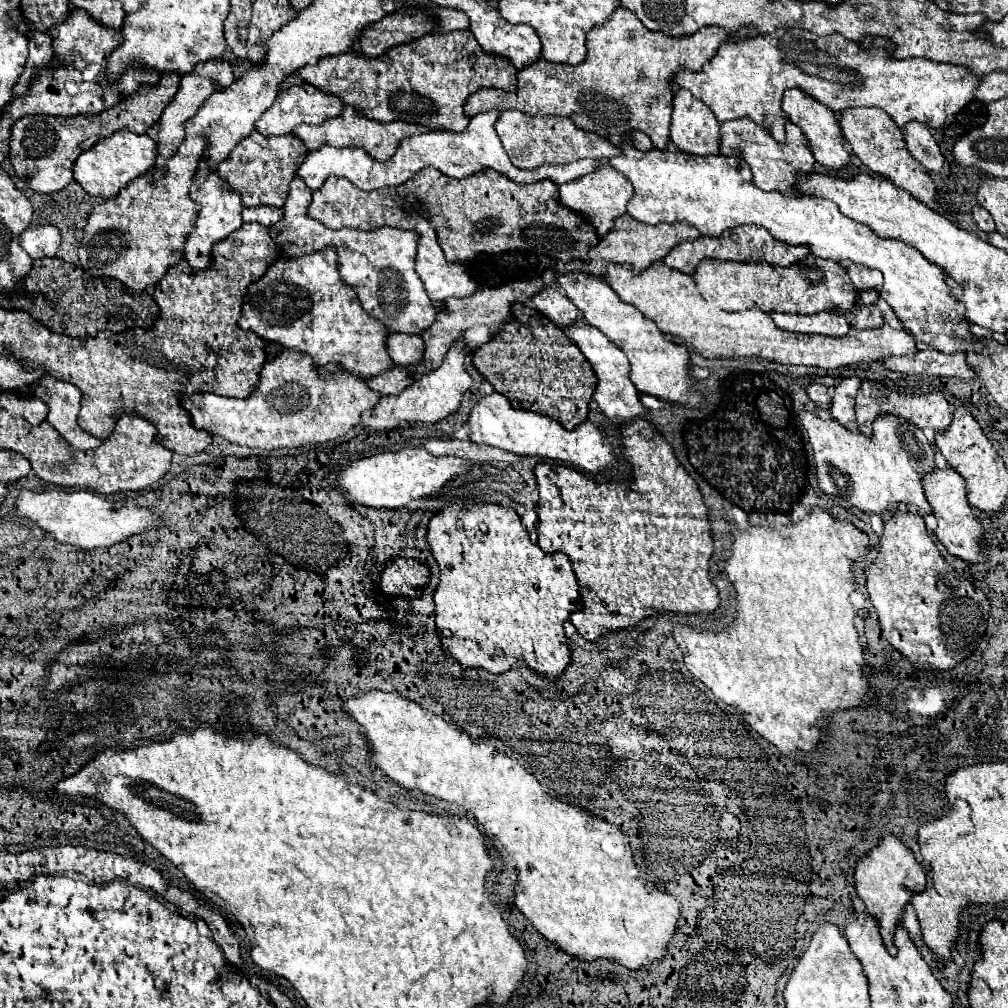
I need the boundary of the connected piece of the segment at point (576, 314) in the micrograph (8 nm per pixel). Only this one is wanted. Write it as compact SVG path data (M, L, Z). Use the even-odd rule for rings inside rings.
M546 286L542 294L536 294L532 298L532 306L560 328L568 328L582 320L580 310L560 294L558 286Z

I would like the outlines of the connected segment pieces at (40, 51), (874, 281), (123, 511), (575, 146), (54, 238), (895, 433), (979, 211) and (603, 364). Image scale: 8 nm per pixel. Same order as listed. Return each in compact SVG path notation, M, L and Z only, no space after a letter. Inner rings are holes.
M34 32L30 38L30 56L26 62L26 70L22 72L18 84L14 86L14 94L20 94L20 90L28 86L28 78L32 78L32 70L40 70L40 66L48 66L48 62L52 62L50 36Z
M840 262L848 274L850 274L850 280L852 284L858 288L858 290L880 290L882 288L882 274L880 270L872 270L872 268L866 268L866 266L860 266L860 264L854 264L854 262Z
M58 488L42 494L22 490L16 500L16 512L38 522L46 530L46 534L50 534L58 542L74 544L84 550L98 548L98 546L114 546L134 534L140 534L144 530L156 530L164 524L164 520L152 514L148 508L124 504L124 502L110 502L88 490L64 492Z
M504 110L496 122L496 132L506 154L510 156L510 162L522 170L534 170L544 164L568 164L582 158L610 160L620 154L620 148L608 138L594 132L584 132L568 118L528 118L518 110Z
M56 226L26 228L20 234L20 246L30 254L30 258L44 258L44 254L56 254L60 246L60 230L56 230Z
M802 412L798 418L814 448L820 490L826 496L838 498L838 506L848 512L854 508L862 514L884 514L890 512L892 506L912 504L918 506L920 514L932 514L924 496L922 476L930 474L936 464L930 442L920 428L902 418L880 416L874 422L874 438L864 438L864 434L852 432L836 420L822 420L812 412Z
M974 206L974 210L972 210L972 216L974 216L974 220L976 220L976 224L980 226L980 230L984 230L986 234L990 234L990 232L994 232L994 220L992 220L992 216L990 216L990 212L988 210L984 210L982 206Z
M584 322L572 326L572 330L566 330L566 334L580 348L580 352L586 356L586 360L590 362L592 370L598 376L594 400L604 412L604 416L610 420L620 420L620 422L630 422L634 418L646 416L648 410L642 406L640 392L634 388L630 380L630 366L628 366L628 358L624 356L624 352L614 342L610 342L604 334L600 334L600 330L596 330L594 326L586 326Z

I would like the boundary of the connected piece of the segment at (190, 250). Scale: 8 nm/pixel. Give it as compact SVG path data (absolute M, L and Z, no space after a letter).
M200 162L200 170L198 170L198 176L192 186L192 200L200 204L200 214L198 214L192 234L188 236L184 258L188 260L188 264L194 270L208 270L208 266L212 262L212 246L216 242L224 240L230 232L238 230L244 224L242 222L242 200L234 190L228 190L228 186L224 186L224 182L220 182L216 172L206 170L206 162Z

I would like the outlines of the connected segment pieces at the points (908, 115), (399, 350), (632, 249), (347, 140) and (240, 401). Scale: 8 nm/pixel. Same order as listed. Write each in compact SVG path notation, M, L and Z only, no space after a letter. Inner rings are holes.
M776 30L776 34L768 34L764 38L724 42L718 48L716 56L706 66L702 66L700 72L680 68L672 78L672 94L676 94L680 88L686 88L692 92L692 96L702 100L714 112L718 122L750 118L758 126L766 128L776 142L784 142L786 114L782 110L782 96L788 88L800 88L836 114L846 108L876 106L882 108L900 128L904 128L912 120L930 128L940 128L948 116L958 114L958 108L964 108L972 100L978 82L980 78L972 78L972 74L968 74L968 70L960 70L960 66L944 66L938 62L928 62L926 58L888 58L884 50L860 50L860 46L852 46L852 42L840 38L840 34L832 38L814 38L814 34L808 34L804 30Z
M394 332L388 336L388 354L398 366L418 364L424 358L424 342L420 336Z
M624 214L620 218L616 218L614 228L608 236L604 236L598 246L594 246L590 250L590 262L584 260L572 260L568 264L562 264L558 272L554 272L552 282L556 282L558 274L570 274L570 272L582 272L582 274L590 274L594 278L604 278L604 270L608 268L608 264L628 264L632 266L636 272L644 272L646 268L650 268L654 262L662 260L676 244L684 242L684 240L696 240L700 236L700 232L690 226L688 222L674 222L674 224L642 224L638 220L634 220L632 216Z
M344 106L344 110L336 116L336 118L330 118L328 122L320 124L320 126L308 126L308 124L300 124L292 130L292 134L312 152L312 150L318 150L320 146L324 144L330 144L330 146L336 146L336 148L362 148L366 150L368 156L372 156L374 160L388 160L392 158L392 154L396 152L398 144L402 138L406 136L414 136L414 134L424 134L428 132L426 126L418 126L418 124L408 124L408 122L390 122L390 124L380 124L376 120L368 120L364 114L360 114L358 110L354 110L352 106Z
M282 348L276 358L264 362L258 388L250 398L194 394L180 400L192 414L196 428L204 428L210 434L240 446L276 450L328 442L352 430L356 422L360 422L360 414L376 406L380 394L348 372L320 374L316 368L312 356L302 354L300 350Z

